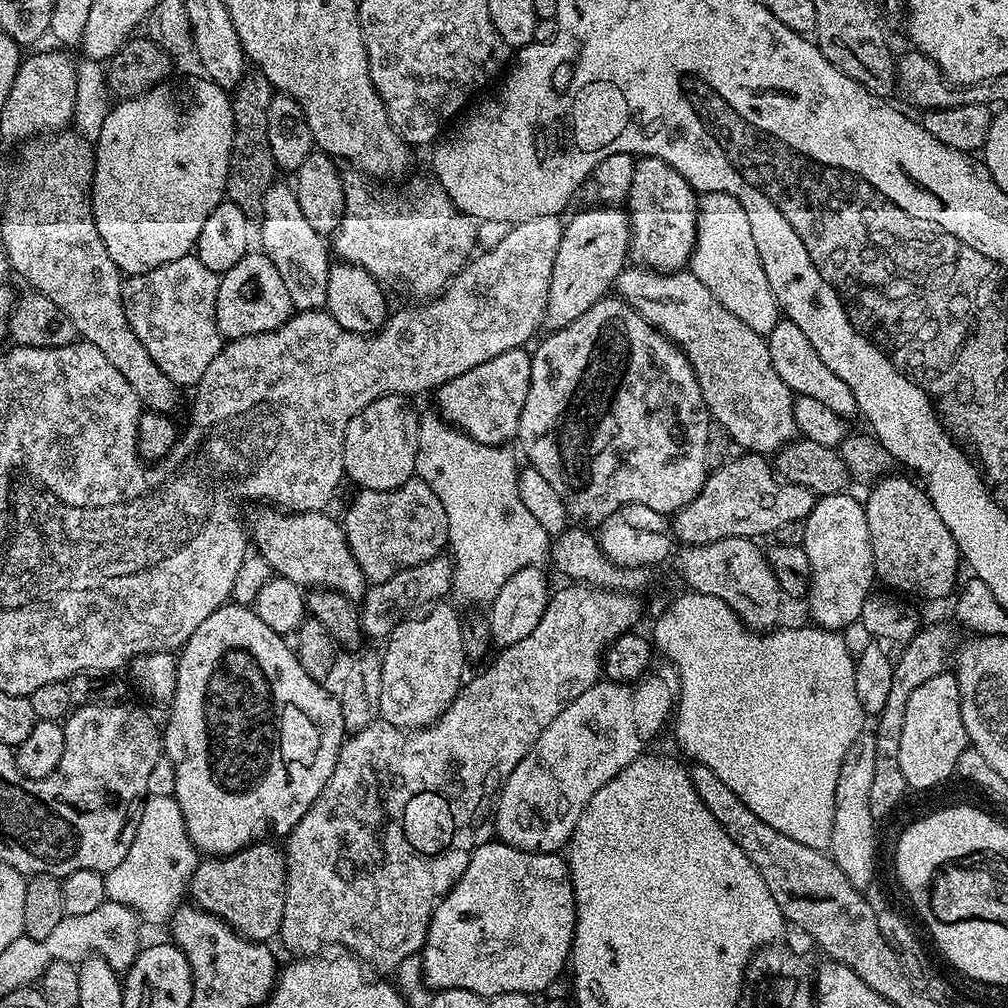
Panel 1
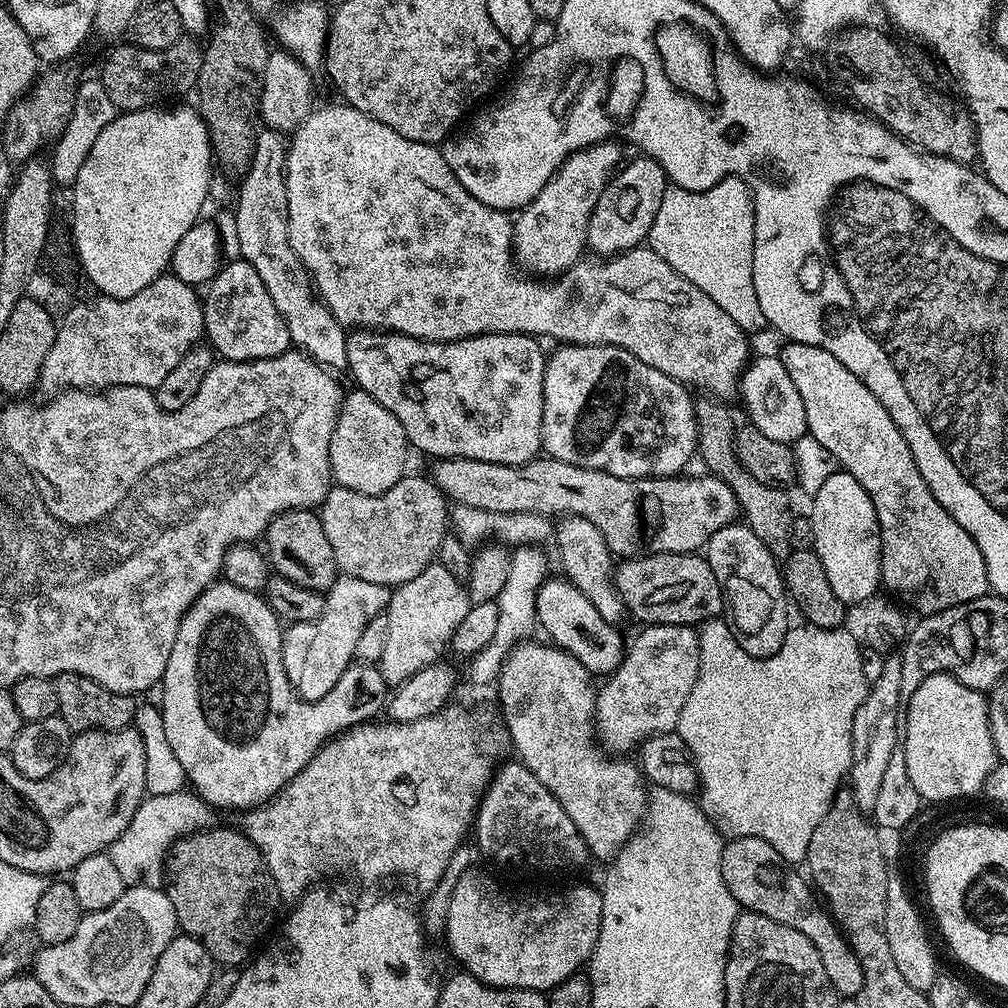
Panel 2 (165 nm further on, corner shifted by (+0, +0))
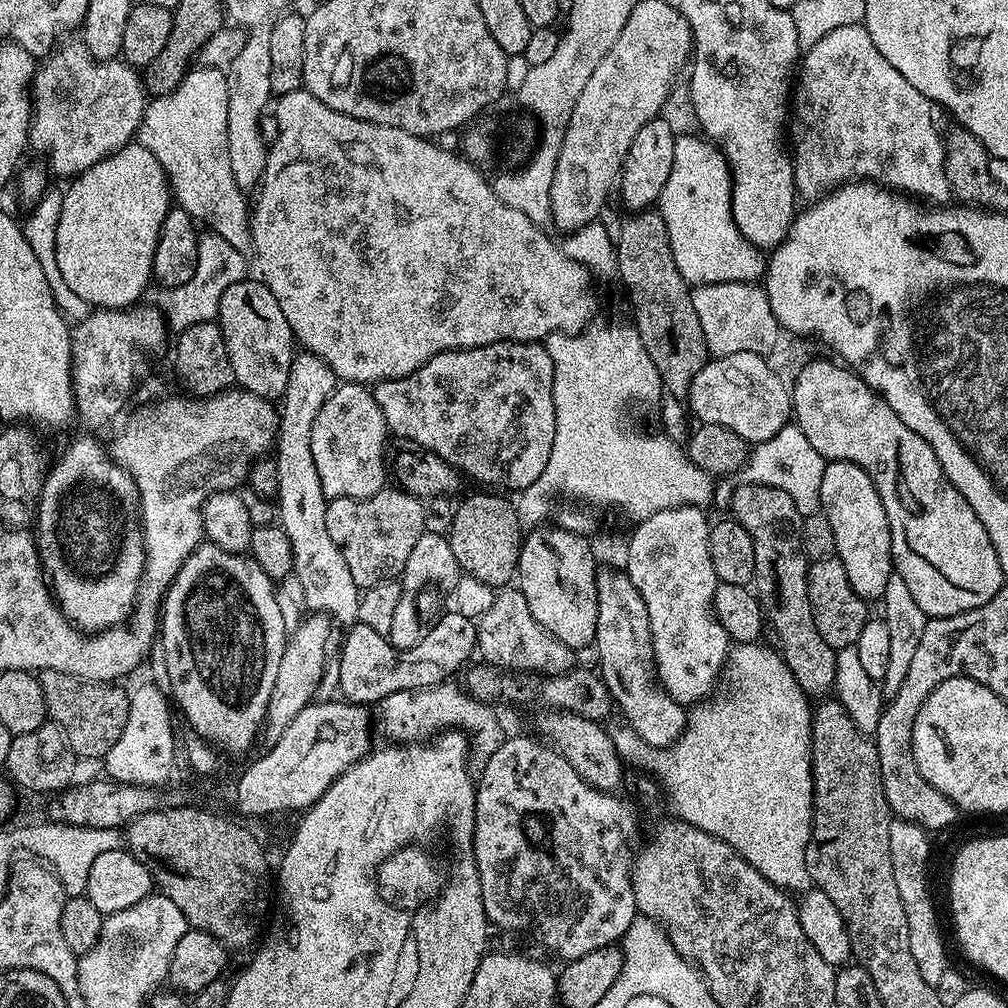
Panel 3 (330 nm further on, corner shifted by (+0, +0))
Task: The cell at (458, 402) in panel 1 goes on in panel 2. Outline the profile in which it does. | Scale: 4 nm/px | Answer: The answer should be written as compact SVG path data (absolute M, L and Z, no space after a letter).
M352 330L347 333L346 358L348 359L347 371L352 372L356 379L355 387L359 391L370 394L374 402L386 406L398 422L402 422L402 430L406 434L409 445L420 452L425 452L431 458L466 458L478 462L494 462L495 464L525 464L537 459L541 451L540 434L542 432L542 406L544 395L544 362L546 352L540 349L541 341L535 336L518 332L488 332L485 336L473 336L466 340L450 340L437 342L435 340L416 340L413 336L403 336L401 332L387 330Z

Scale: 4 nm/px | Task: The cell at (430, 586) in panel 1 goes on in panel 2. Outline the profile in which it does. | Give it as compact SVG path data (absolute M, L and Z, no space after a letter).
M340 574L324 596L324 609L317 620L288 624L283 629L282 662L286 678L303 700L321 700L326 698L326 694L330 694L330 690L334 690L334 682L338 682L348 665L353 663L358 638L362 635L362 630L366 630L366 622L370 622L370 618L381 615L387 609L389 595L389 585L362 582L362 578Z

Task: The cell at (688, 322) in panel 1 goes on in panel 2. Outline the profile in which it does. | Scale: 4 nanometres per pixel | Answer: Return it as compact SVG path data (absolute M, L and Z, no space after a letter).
M343 102L335 103L336 104L328 104L325 108L320 108L320 106L313 107L312 112L306 118L306 122L302 122L302 126L298 126L296 131L291 133L290 139L286 144L284 181L286 182L286 210L288 211L288 237L290 238L290 246L294 250L294 254L298 254L302 266L306 271L308 271L308 275L311 276L317 296L324 301L324 305L326 305L330 310L330 314L334 314L336 321L339 322L339 324L343 324L345 329L356 330L363 325L363 327L368 330L401 332L403 336L413 336L416 340L435 340L437 342L466 340L473 336L485 336L488 332L518 332L535 336L537 338L553 336L553 338L556 339L556 342L559 342L560 344L613 344L619 348L630 350L630 354L634 354L634 358L646 362L646 366L654 366L654 370L662 370L662 374L673 376L673 378L679 380L680 383L685 386L691 386L693 389L701 388L699 390L701 393L707 394L721 402L731 401L731 396L733 395L733 397L735 397L737 395L740 386L740 377L743 375L744 370L748 367L750 361L750 354L748 354L749 337L744 331L742 331L742 329L740 329L738 322L734 322L734 318L730 318L730 314L726 314L726 310L722 310L722 306L718 306L718 302L714 302L714 298L709 298L706 294L702 294L702 290L698 290L698 286L694 286L694 282L682 278L682 274L678 274L673 270L670 266L670 262L658 258L658 254L654 249L647 246L641 246L638 248L631 248L629 252L621 252L618 256L607 257L607 259L591 258L592 260L588 260L589 258L581 258L581 260L574 266L570 266L566 271L561 272L559 276L549 279L547 282L540 278L524 278L528 280L520 280L521 273L514 267L514 245L512 242L512 229L514 224L507 211L486 206L482 202L478 202L478 198L474 198L474 194L467 192L467 190L462 186L462 182L458 182L458 178L454 178L454 170L450 170L450 166L446 162L443 151L441 151L437 145L419 144L410 138L402 138L402 134L398 134L398 130L390 130L390 126L386 126L382 122L378 122L366 114L362 114L357 110L357 108L352 108L349 104Z

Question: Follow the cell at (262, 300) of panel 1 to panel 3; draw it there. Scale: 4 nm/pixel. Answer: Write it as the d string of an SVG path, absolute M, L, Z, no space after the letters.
M245 278L234 282L222 295L217 317L222 338L226 338L226 354L230 358L233 381L245 392L265 396L267 400L283 397L290 378L294 337L290 322L286 322L278 306L278 298L274 298L259 279Z

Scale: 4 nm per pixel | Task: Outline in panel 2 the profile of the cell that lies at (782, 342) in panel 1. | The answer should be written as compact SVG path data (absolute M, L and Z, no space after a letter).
M791 342L785 343L783 346L785 348L779 350L778 357L782 366L790 374L795 389L801 394L802 401L805 403L806 422L808 423L807 435L818 438L818 442L822 442L822 446L826 446L826 450L830 450L830 454L834 454L837 465L854 478L858 478L862 490L866 490L866 494L870 494L870 502L874 502L874 510L878 514L878 522L880 523L880 579L883 587L885 589L888 587L893 592L888 591L893 597L899 598L898 596L901 596L910 607L917 608L917 613L920 614L950 610L959 604L965 604L989 595L986 558L982 558L982 550L978 550L978 542L974 542L974 538L970 538L970 534L966 534L966 530L962 530L962 526L958 526L958 522L954 522L954 518L950 518L950 514L938 502L938 498L934 498L934 494L930 494L930 486L926 486L926 478L922 478L922 474L918 474L914 454L910 450L910 446L906 446L906 438L902 438L902 430L898 430L898 426L894 426L894 418L890 418L886 406L882 406L882 402L878 402L878 398L874 398L872 391L861 380L854 378L854 374L850 374L850 370L846 370L846 366L842 366L842 362L838 362L838 358L834 358L834 354L830 354L830 350Z

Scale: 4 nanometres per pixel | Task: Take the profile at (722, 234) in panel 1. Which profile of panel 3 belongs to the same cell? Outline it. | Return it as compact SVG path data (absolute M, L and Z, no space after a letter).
M677 135L674 166L670 169L670 178L666 178L666 186L662 186L658 201L658 211L666 222L666 234L674 254L674 266L678 266L678 274L682 274L682 278L692 286L724 282L755 284L766 271L766 260L761 249L752 247L752 243L744 239L736 228L732 217L732 172L728 169L728 162L715 144L703 135L695 135Z

